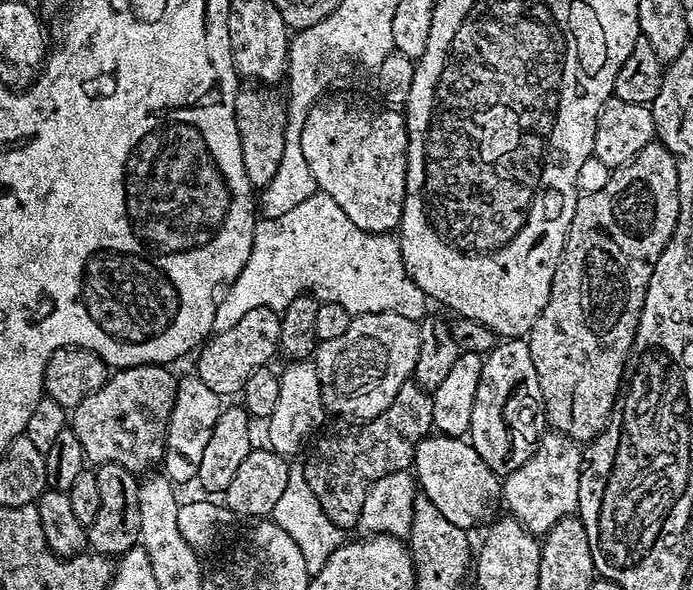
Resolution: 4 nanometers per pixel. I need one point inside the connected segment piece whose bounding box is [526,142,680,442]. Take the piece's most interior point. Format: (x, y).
(581, 343)

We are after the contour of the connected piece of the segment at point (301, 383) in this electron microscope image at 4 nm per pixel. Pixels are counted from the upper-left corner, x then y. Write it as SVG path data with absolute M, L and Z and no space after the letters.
M307 359L294 360L285 365L284 372L282 368L279 373L278 406L266 421L266 427L268 427L266 444L279 456L296 458L292 456L298 455L300 451L303 453L309 447L313 437L321 431L320 423L323 422L324 416L326 417L326 409L322 402L322 386L318 382L315 363Z

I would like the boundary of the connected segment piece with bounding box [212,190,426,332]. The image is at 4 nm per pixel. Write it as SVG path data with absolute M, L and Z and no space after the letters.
M319 190L306 198L306 202L294 206L294 210L286 210L282 218L261 219L257 223L250 258L246 258L246 266L242 266L240 277L227 285L217 299L212 327L216 332L230 330L234 322L258 306L283 310L294 302L294 298L305 294L311 294L321 302L334 302L357 316L367 312L393 312L419 322L426 315L424 291L412 281L406 270L399 239L392 234L367 232L354 226L354 222L346 218L342 206Z

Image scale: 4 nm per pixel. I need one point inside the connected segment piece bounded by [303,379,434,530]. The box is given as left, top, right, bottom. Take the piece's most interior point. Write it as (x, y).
(344, 463)

